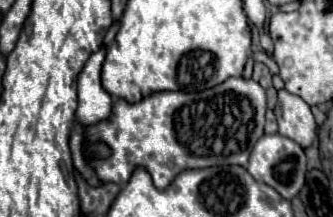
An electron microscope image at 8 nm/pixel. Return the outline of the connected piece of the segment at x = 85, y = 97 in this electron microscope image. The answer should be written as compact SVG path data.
M100 49L96 55L90 55L82 71L78 73L78 107L74 119L82 129L96 125L98 121L110 119L112 115L112 97L104 91L100 83L100 69L104 63L106 51Z

